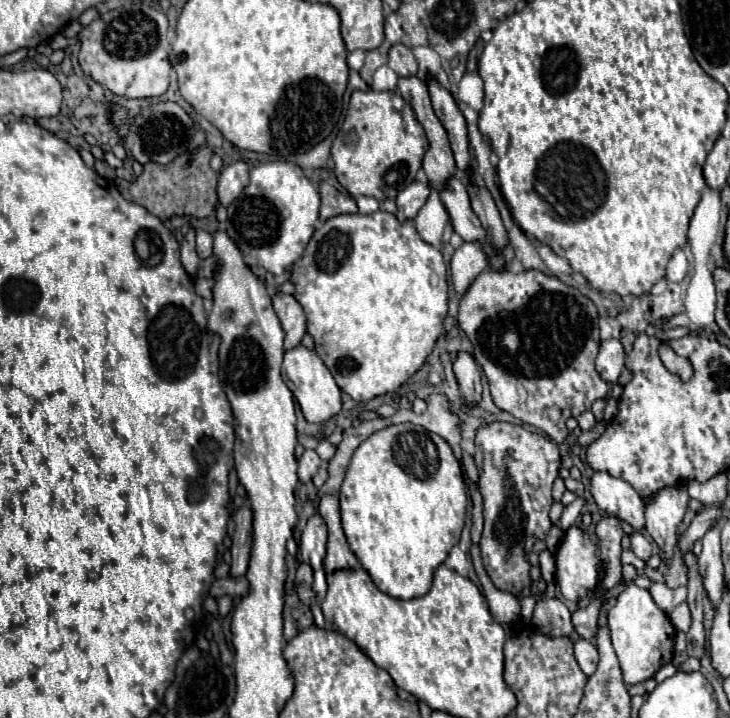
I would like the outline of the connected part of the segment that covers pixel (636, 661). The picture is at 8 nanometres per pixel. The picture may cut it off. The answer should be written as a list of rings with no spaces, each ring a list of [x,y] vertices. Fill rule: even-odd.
[[[631,582],[619,594],[615,606],[611,606],[609,610],[609,628],[611,628],[613,648],[621,662],[625,684],[645,682],[647,678],[653,678],[661,666],[671,662],[677,632],[669,616],[655,604],[649,590],[643,590]]]

